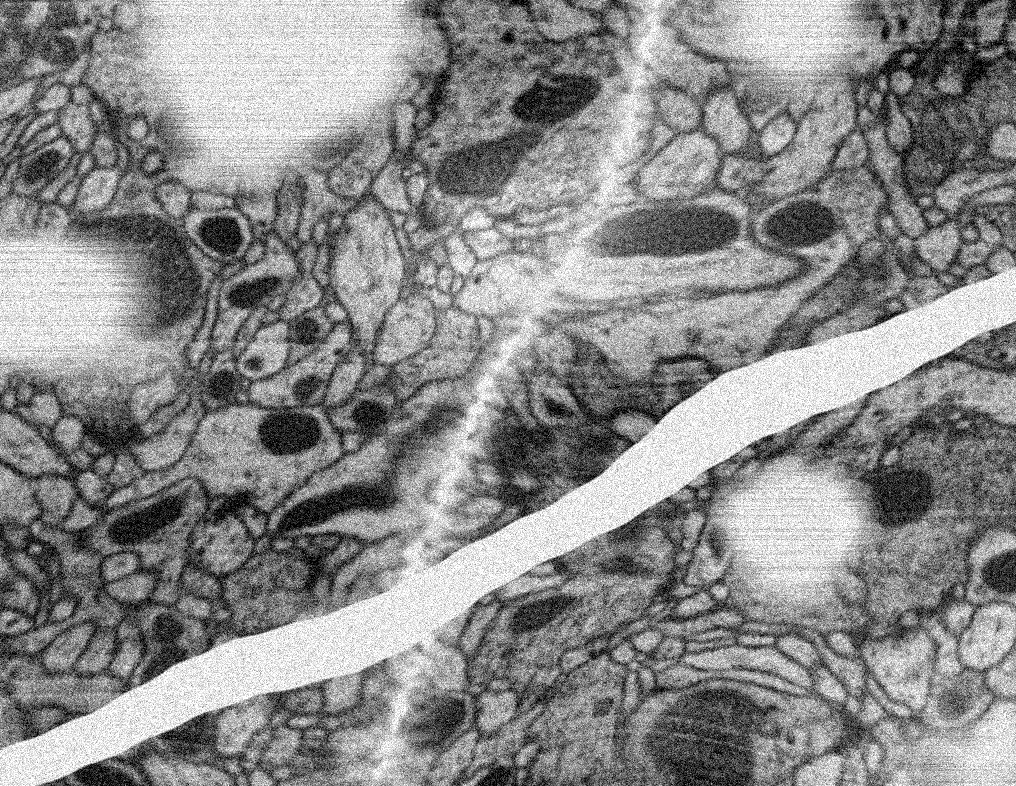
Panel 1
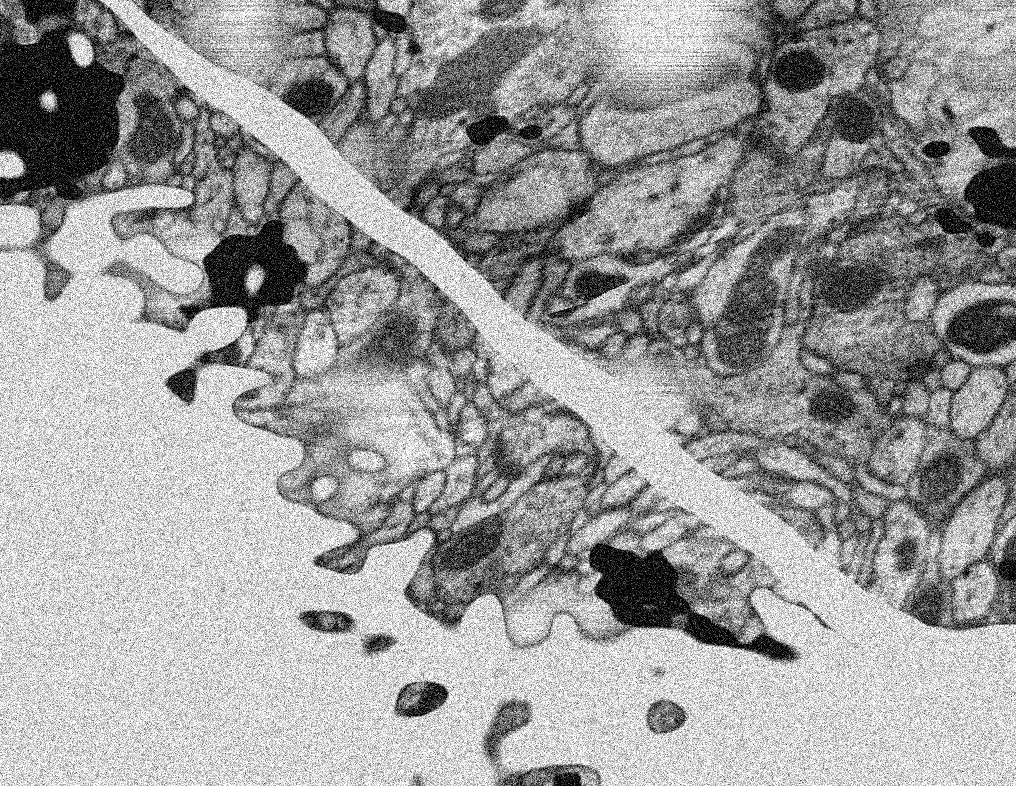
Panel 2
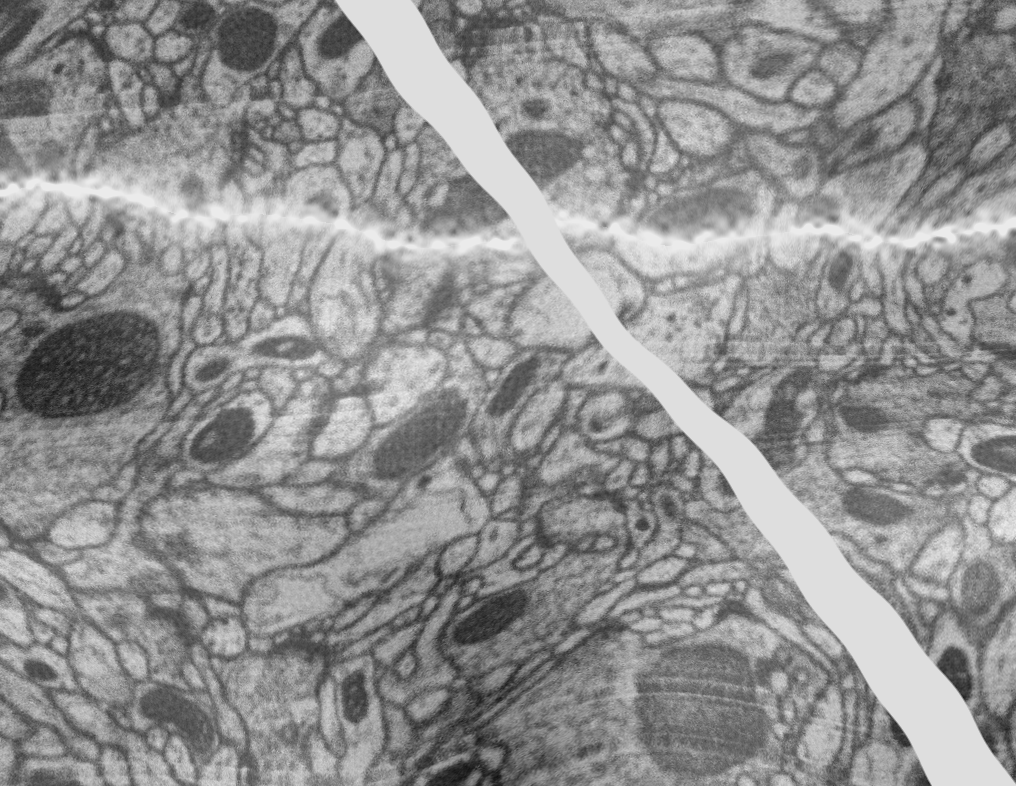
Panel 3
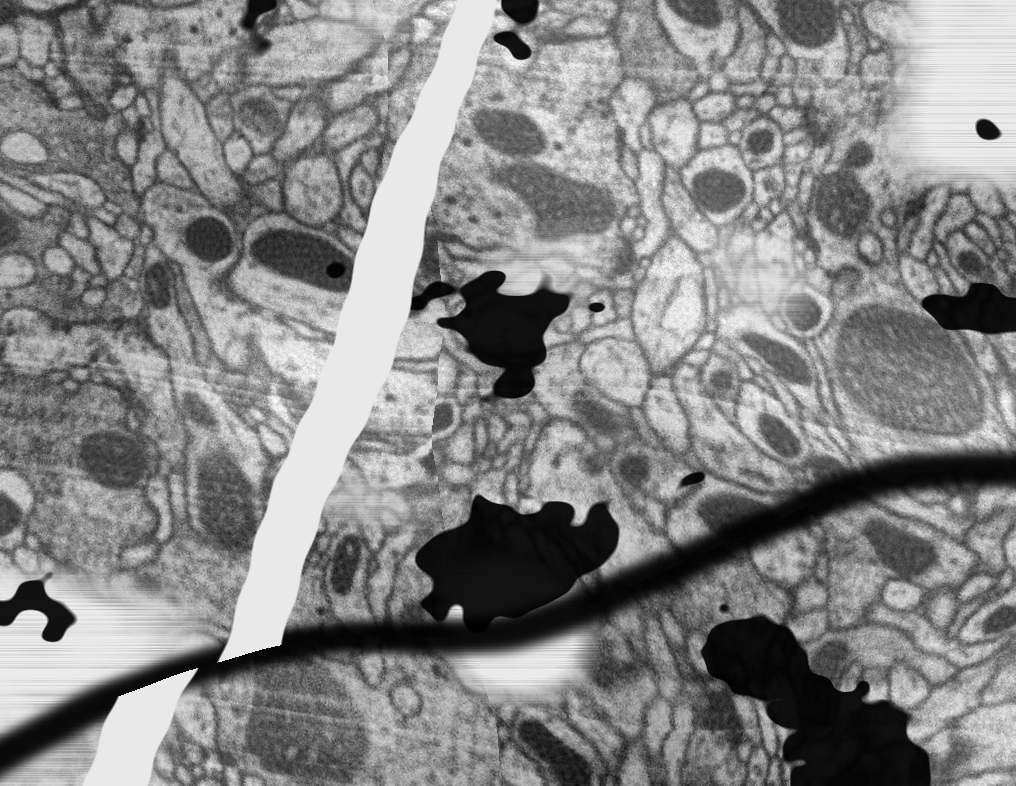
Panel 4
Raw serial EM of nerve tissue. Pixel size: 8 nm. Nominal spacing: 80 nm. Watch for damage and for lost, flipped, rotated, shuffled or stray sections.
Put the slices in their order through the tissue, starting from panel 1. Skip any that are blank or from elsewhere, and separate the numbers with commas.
1, 4, 2, 3

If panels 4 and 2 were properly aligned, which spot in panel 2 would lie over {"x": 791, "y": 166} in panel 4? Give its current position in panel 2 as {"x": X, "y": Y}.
{"x": 205, "y": 109}

